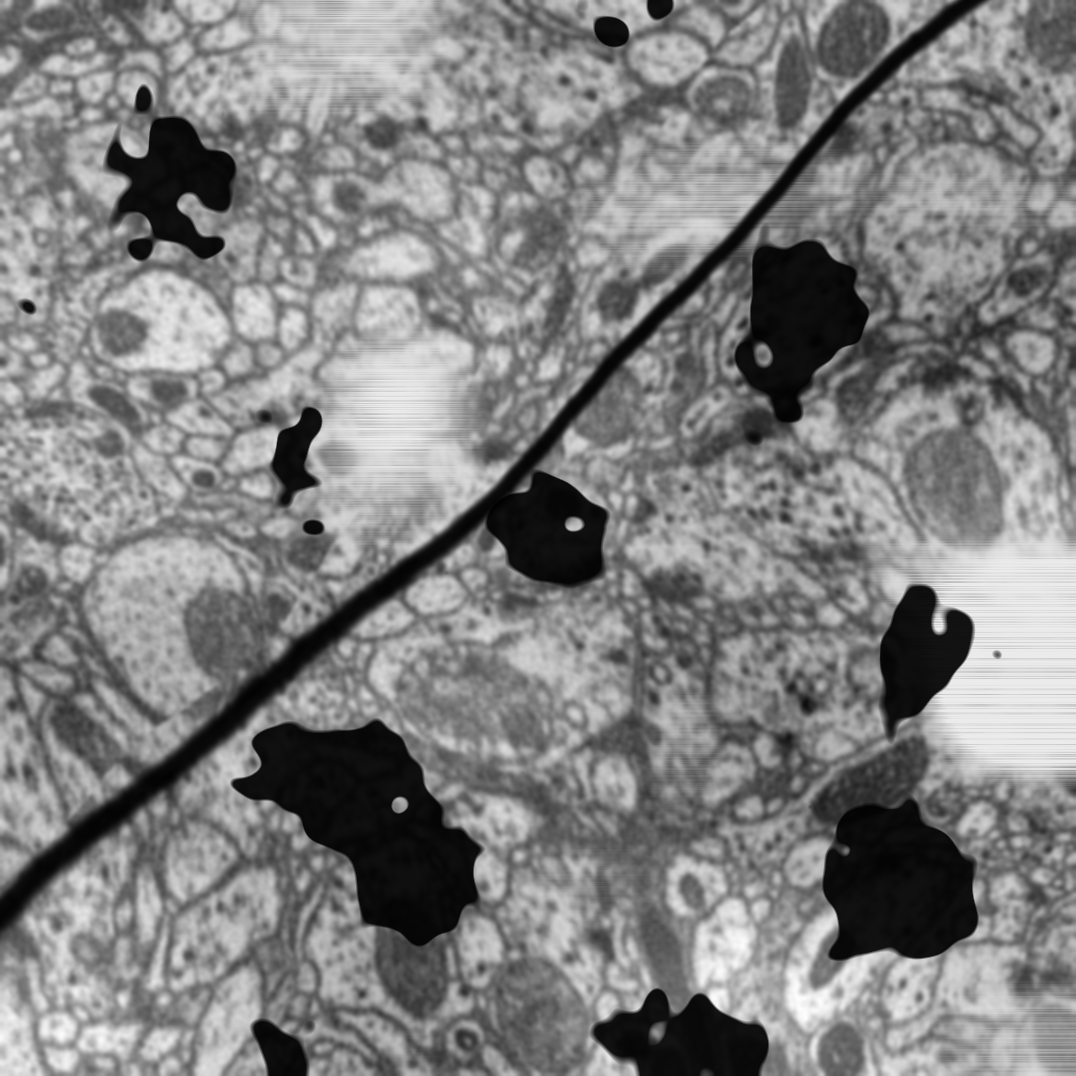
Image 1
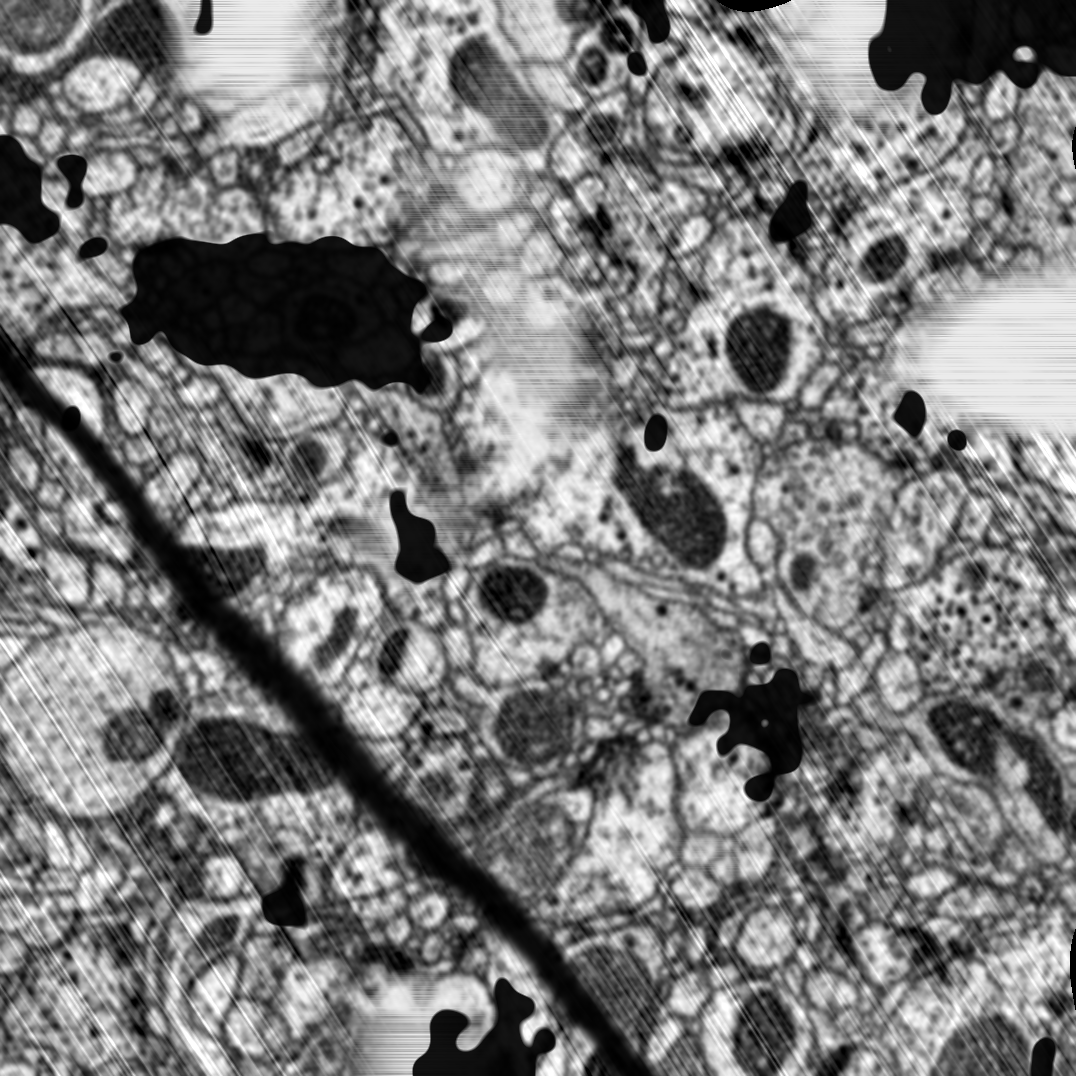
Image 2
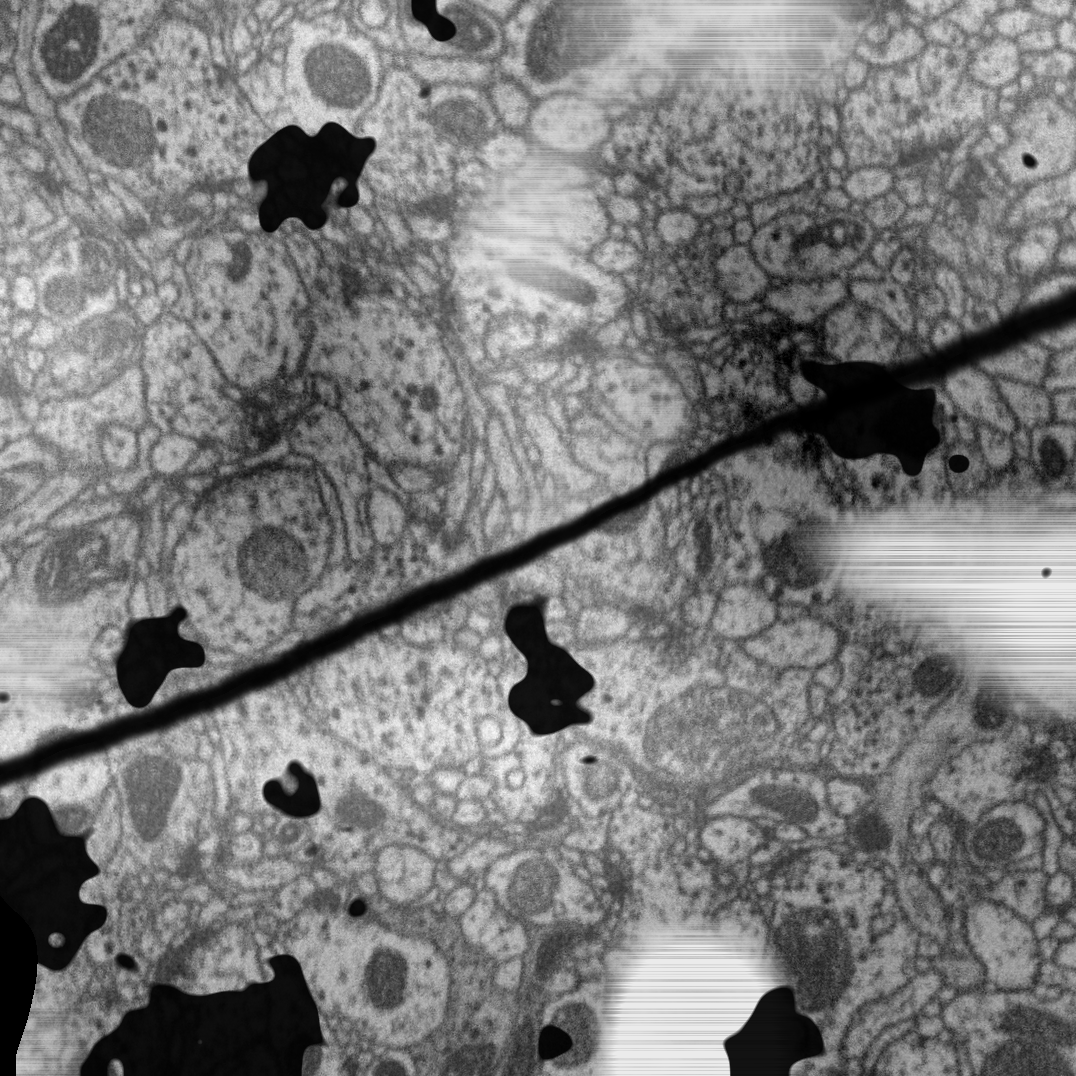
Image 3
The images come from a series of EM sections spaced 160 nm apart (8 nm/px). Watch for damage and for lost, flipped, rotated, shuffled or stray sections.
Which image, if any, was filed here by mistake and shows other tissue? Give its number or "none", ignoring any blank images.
none

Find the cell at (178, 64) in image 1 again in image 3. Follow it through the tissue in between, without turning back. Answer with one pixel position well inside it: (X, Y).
(935, 30)

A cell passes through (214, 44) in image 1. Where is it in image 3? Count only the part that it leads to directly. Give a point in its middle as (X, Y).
(906, 43)

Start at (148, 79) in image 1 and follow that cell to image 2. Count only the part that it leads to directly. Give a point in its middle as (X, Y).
(101, 175)

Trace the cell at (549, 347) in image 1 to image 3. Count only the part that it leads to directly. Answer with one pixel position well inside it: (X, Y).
(754, 386)

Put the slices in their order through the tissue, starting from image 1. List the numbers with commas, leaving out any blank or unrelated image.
1, 3, 2

